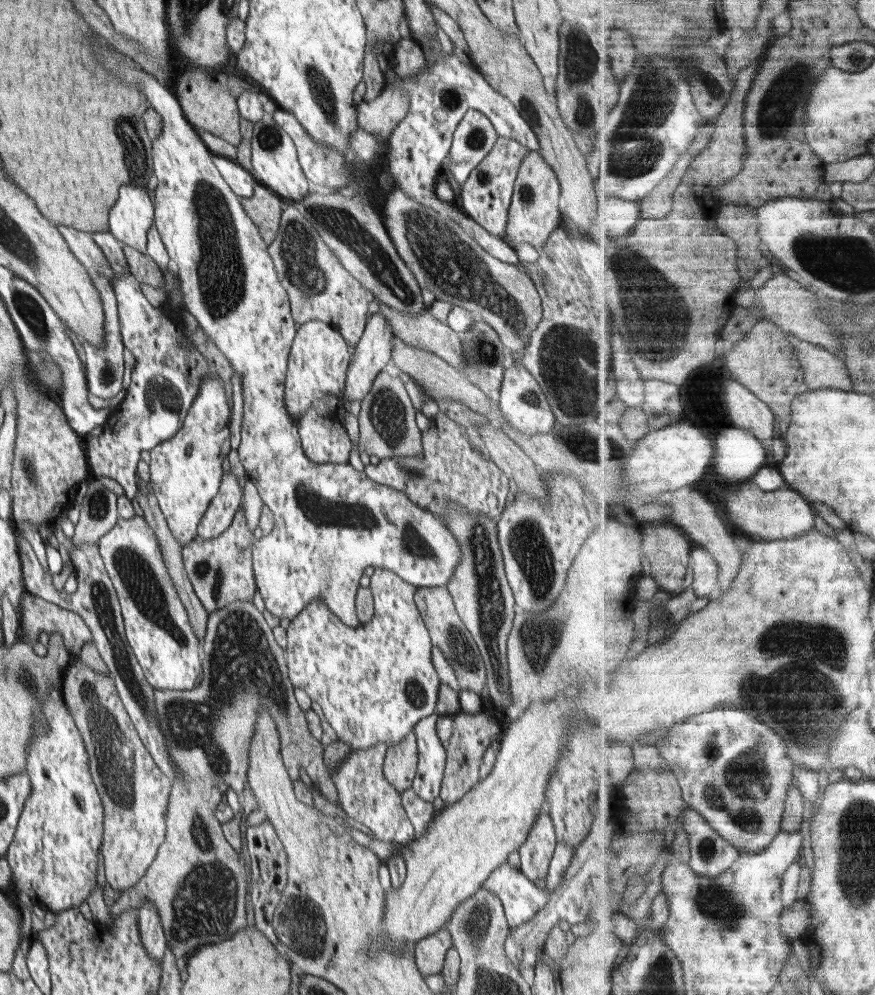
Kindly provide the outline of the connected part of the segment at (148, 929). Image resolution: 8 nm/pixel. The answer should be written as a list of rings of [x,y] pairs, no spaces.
[[[144,901],[139,910],[138,929],[140,929],[141,942],[147,952],[153,956],[158,963],[162,964],[167,946],[164,929],[160,924],[160,914],[156,913],[156,905],[152,901]]]

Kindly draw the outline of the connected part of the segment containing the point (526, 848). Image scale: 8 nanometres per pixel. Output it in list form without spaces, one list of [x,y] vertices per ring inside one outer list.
[[[545,812],[539,814],[520,849],[520,870],[528,881],[547,880],[548,864],[557,846],[554,826]]]

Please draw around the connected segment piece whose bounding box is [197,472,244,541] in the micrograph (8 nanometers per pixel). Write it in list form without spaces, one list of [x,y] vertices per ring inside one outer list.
[[[223,474],[220,488],[216,496],[208,504],[200,524],[197,526],[197,536],[210,540],[221,536],[222,532],[232,524],[234,516],[239,509],[240,500],[244,498],[244,487],[241,488],[236,476]]]

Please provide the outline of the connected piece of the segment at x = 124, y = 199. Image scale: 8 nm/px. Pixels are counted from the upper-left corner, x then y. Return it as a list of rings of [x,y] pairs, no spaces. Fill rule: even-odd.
[[[146,185],[143,186],[122,186],[118,192],[116,204],[109,210],[109,230],[112,236],[124,246],[130,246],[138,250],[140,254],[147,254],[147,236],[150,226],[154,222],[154,205]]]

